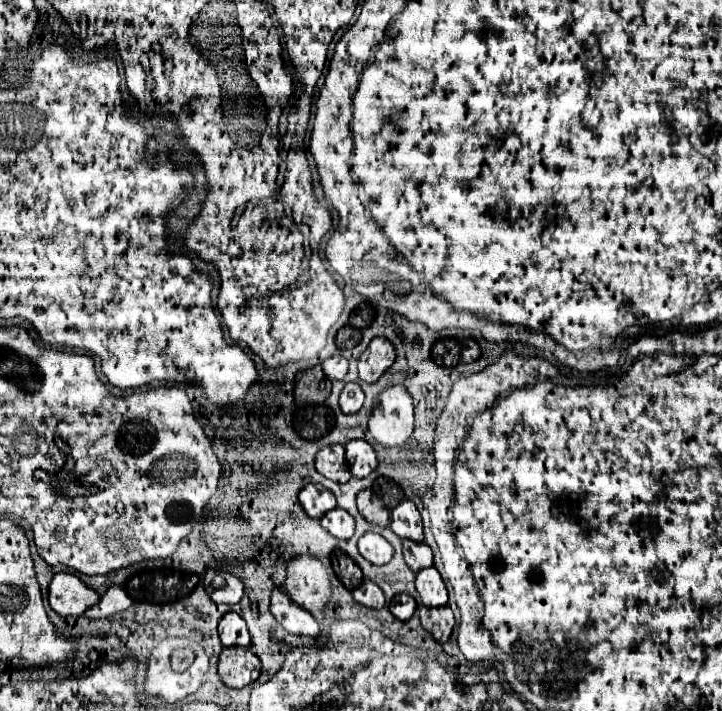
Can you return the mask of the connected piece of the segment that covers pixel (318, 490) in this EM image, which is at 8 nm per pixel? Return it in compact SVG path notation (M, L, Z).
M307 484L299 492L299 502L311 518L321 518L325 512L329 512L337 506L335 496L321 484Z

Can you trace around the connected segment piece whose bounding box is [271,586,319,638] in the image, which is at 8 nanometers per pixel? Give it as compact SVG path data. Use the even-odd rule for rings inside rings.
M275 586L271 592L271 614L291 634L303 634L313 638L319 636L319 622L313 618L313 614L295 604L289 594L279 586Z

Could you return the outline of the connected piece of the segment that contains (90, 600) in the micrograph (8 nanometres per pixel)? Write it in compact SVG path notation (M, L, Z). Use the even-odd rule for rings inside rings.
M59 572L49 586L49 604L61 616L81 616L87 608L97 604L99 594L83 584L77 576Z

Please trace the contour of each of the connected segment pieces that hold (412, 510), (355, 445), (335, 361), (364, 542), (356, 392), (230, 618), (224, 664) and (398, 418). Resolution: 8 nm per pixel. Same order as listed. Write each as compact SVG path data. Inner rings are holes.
M403 500L397 504L397 508L391 512L391 530L399 538L409 538L423 542L423 524L421 524L421 514L417 506L411 500Z
M349 440L345 444L345 458L349 472L355 478L365 478L377 468L375 450L365 440Z
M331 356L323 362L323 372L331 380L341 380L347 374L347 360L343 356Z
M367 532L359 538L359 552L371 564L387 564L393 556L393 546L375 532Z
M347 382L343 392L341 392L341 398L339 398L339 404L341 404L341 410L345 414L353 414L357 410L361 410L363 406L363 390L357 382Z
M231 612L231 614L227 614L227 616L221 618L221 622L219 622L221 644L223 646L249 646L251 638L249 638L247 630L237 628L239 624L235 620L241 620L241 616L235 614L235 612Z
M223 648L219 654L219 676L229 688L243 688L261 674L261 662L249 648Z
M395 384L379 394L379 404L369 416L369 432L381 446L401 446L413 434L413 400L405 386Z

